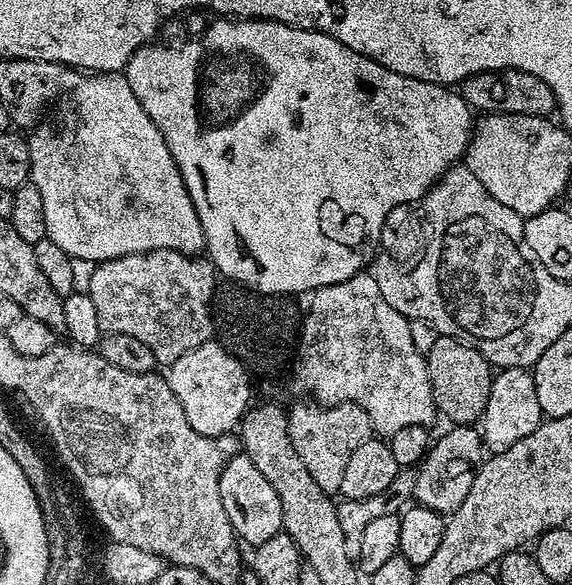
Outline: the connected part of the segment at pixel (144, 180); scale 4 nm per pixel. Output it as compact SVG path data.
M121 72L90 73L83 77L86 78L74 85L74 101L68 102L66 109L59 111L55 121L50 121L47 125L45 123L39 124L28 137L30 143L30 181L36 187L36 191L40 191L40 195L44 199L46 236L70 257L76 260L92 260L95 263L111 261L117 257L133 253L147 253L153 249L171 249L187 255L201 254L205 250L206 240L204 239L204 231L200 227L200 219L196 215L196 207L188 195L188 187L184 187L184 179L172 159L172 151L168 151L168 143L164 143L164 135L160 135L156 123L152 123L148 111L144 111L144 107L140 107L140 99L136 99L136 95L132 95L132 87L128 87L128 79Z

